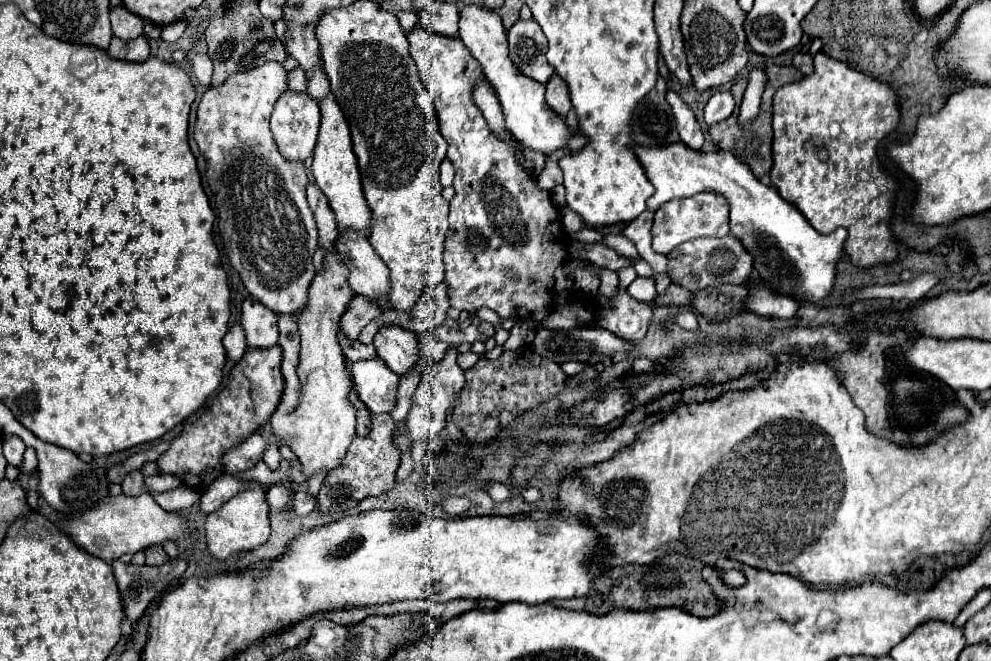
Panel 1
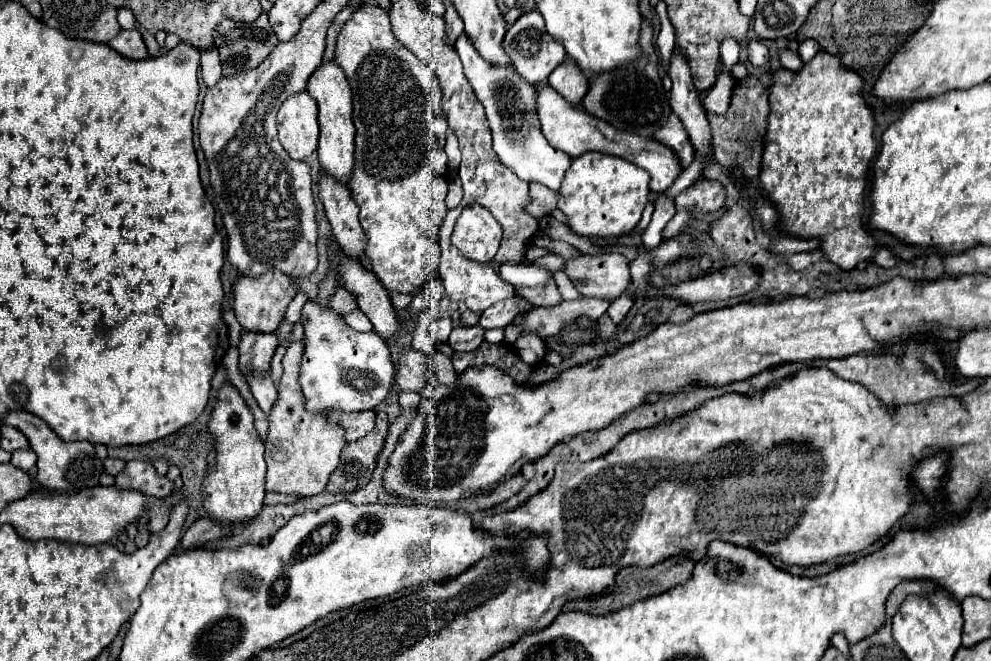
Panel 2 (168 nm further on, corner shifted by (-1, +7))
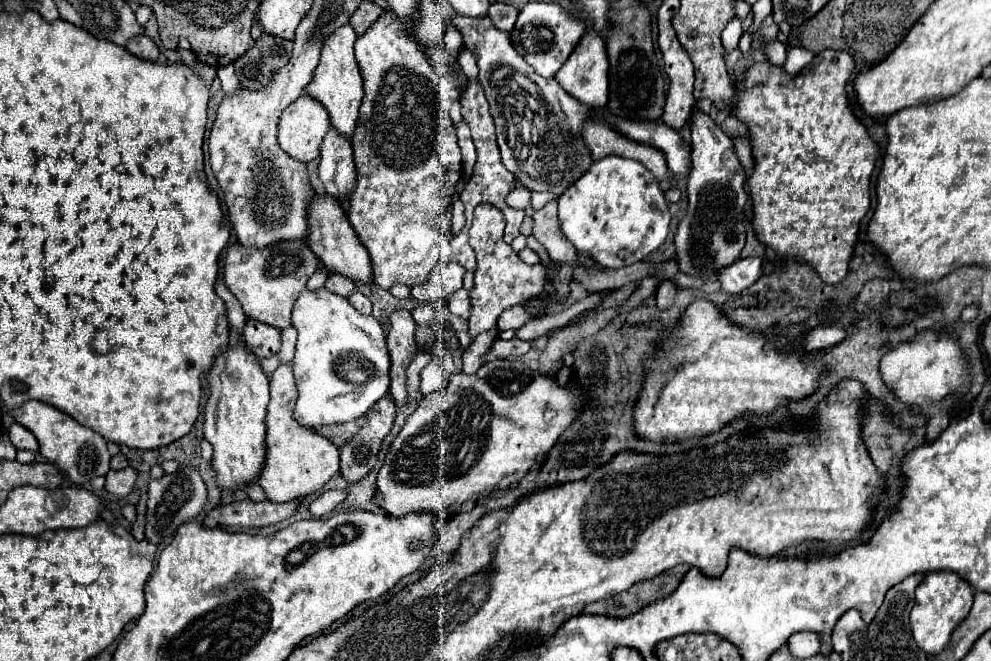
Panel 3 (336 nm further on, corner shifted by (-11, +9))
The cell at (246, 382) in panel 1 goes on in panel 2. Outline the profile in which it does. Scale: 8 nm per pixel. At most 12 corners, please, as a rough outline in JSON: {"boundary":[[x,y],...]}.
{"boundary":[[244,333],[240,373],[268,373],[278,347],[274,333]]}

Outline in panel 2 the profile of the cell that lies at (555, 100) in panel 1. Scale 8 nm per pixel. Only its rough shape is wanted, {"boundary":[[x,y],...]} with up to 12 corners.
{"boundary":[[572,61],[560,63],[548,77],[568,103],[578,105],[588,81]]}

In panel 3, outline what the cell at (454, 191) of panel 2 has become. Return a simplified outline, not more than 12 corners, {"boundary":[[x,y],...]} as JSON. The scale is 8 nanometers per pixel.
{"boundary":[[452,204],[452,233],[464,227],[464,205]]}

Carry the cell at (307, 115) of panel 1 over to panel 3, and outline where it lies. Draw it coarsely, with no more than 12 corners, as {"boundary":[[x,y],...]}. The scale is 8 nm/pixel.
{"boundary":[[304,93],[282,113],[278,143],[308,163],[320,157],[328,111]]}

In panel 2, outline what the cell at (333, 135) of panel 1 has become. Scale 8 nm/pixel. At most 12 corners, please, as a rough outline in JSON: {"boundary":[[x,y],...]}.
{"boundary":[[320,65],[318,161],[346,183],[354,171],[352,93],[344,71]]}

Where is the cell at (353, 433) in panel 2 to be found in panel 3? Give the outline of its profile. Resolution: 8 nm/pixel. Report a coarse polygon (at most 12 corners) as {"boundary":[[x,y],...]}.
{"boundary":[[364,419],[342,425],[314,427],[318,435],[330,437],[336,447],[342,447],[354,433],[360,431]]}

